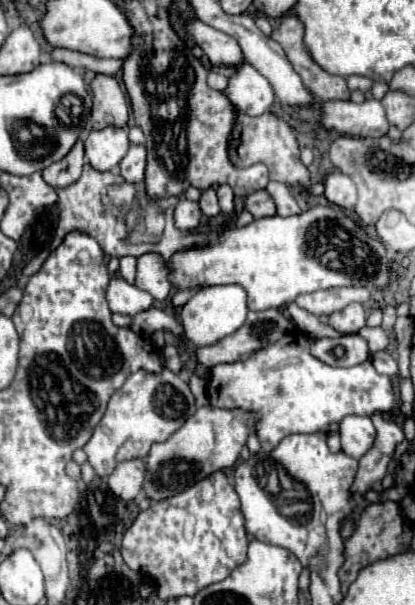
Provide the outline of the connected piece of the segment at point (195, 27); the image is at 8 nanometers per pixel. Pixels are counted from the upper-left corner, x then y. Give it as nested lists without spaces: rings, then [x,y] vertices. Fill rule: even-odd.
[[[198,18],[188,20],[186,30],[188,30],[190,42],[194,46],[200,46],[202,52],[208,56],[208,60],[214,66],[240,64],[242,50],[238,46],[238,42],[234,42],[234,38],[230,38],[228,34],[224,34],[224,32],[212,28],[212,26],[206,26]]]

